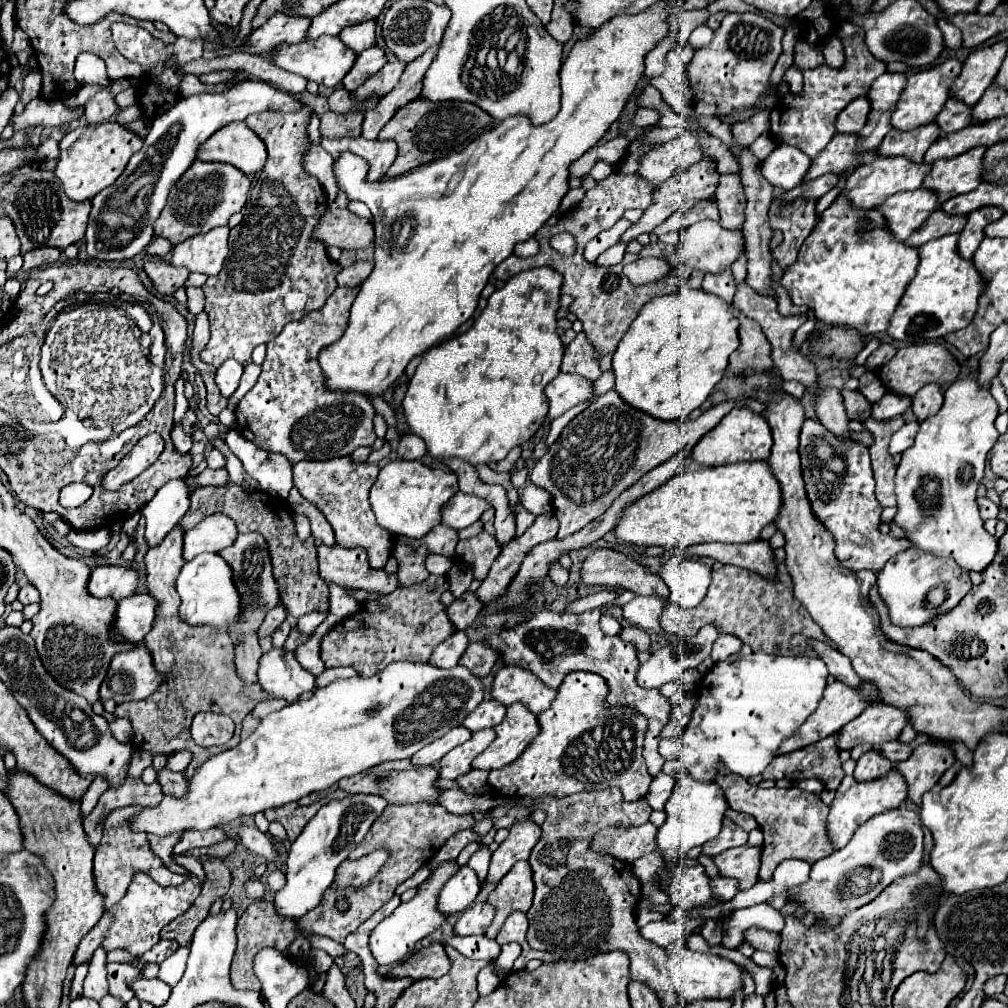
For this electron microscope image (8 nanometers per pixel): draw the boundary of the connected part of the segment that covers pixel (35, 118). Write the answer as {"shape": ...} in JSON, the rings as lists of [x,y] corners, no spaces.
{"shape":[[[33,99],[25,105],[23,113],[13,113],[9,123],[15,131],[25,129],[27,125],[43,125],[43,127],[59,127],[75,117],[83,115],[83,109],[67,111],[63,103],[49,103],[45,99]]]}

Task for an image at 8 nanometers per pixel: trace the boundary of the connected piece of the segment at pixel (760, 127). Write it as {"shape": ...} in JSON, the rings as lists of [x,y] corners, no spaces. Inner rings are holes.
{"shape":[[[759,111],[757,115],[753,115],[753,121],[749,119],[749,121],[741,121],[741,123],[733,123],[729,129],[731,129],[735,145],[749,147],[763,131],[767,131],[767,119],[769,119],[769,113]]]}

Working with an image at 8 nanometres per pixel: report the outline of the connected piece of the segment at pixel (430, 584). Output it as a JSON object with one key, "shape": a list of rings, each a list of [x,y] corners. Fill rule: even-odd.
{"shape":[[[429,575],[425,583],[399,587],[391,595],[383,595],[379,603],[383,603],[387,611],[381,615],[359,609],[359,613],[339,621],[321,639],[319,655],[325,667],[353,667],[363,677],[373,677],[395,661],[427,661],[431,651],[453,633],[451,623],[447,623],[445,605],[439,603],[439,597],[447,587],[443,577]]]}

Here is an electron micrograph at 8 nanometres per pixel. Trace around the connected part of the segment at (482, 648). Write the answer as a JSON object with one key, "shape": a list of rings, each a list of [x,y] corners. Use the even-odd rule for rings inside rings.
{"shape":[[[471,643],[461,655],[459,665],[467,667],[477,677],[487,677],[493,671],[495,661],[497,661],[497,653],[491,647],[483,643]]]}

